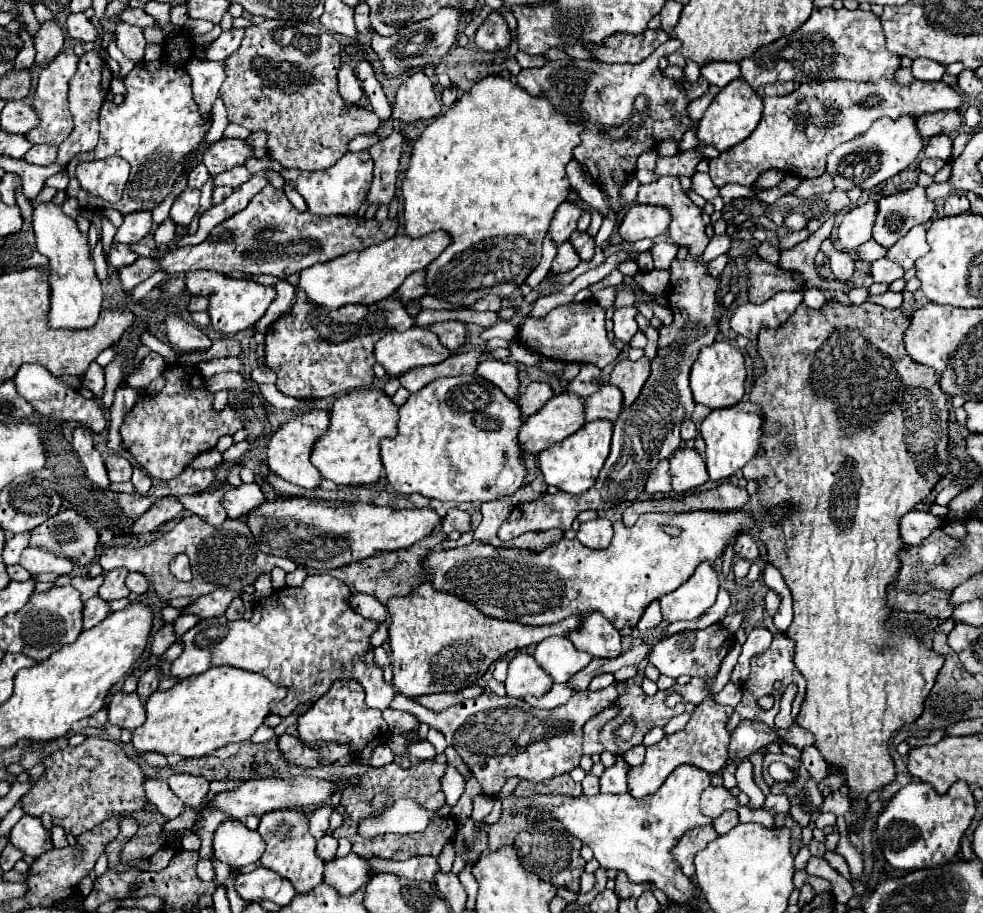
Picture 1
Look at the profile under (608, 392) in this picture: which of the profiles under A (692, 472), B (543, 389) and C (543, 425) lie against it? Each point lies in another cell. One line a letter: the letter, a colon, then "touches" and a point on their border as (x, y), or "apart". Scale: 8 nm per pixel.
A: apart
B: apart
C: touches (583, 410)

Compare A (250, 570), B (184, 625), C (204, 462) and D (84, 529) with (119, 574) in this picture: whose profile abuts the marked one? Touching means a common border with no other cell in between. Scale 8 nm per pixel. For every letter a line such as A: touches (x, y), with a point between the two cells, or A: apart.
A: touches (118, 567)
B: apart
C: apart
D: apart

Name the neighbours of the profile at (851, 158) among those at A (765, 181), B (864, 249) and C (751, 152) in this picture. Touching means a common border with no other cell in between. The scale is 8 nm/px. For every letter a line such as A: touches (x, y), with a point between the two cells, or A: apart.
A: apart
B: apart
C: touches (863, 132)

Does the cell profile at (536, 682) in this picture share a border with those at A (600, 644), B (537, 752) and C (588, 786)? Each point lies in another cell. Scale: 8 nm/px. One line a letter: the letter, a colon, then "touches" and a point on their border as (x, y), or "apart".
A: apart
B: touches (514, 697)
C: apart

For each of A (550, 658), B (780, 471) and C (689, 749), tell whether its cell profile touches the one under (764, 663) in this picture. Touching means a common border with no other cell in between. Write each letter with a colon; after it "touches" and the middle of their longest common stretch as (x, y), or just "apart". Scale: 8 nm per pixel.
A: apart
B: touches (794, 655)
C: touches (727, 721)

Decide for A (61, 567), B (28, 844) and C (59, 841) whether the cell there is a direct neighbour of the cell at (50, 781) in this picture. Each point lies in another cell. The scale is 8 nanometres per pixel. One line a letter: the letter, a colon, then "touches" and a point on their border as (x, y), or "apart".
A: apart
B: touches (32, 815)
C: touches (61, 827)

